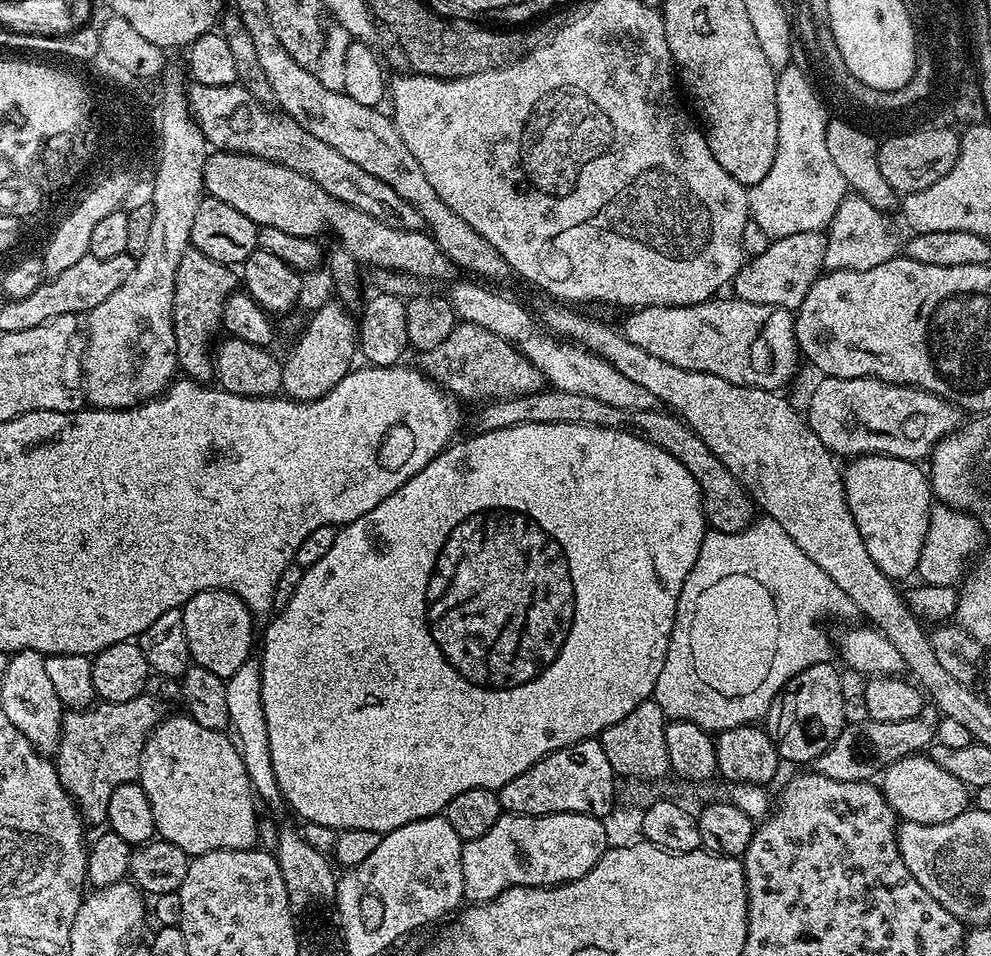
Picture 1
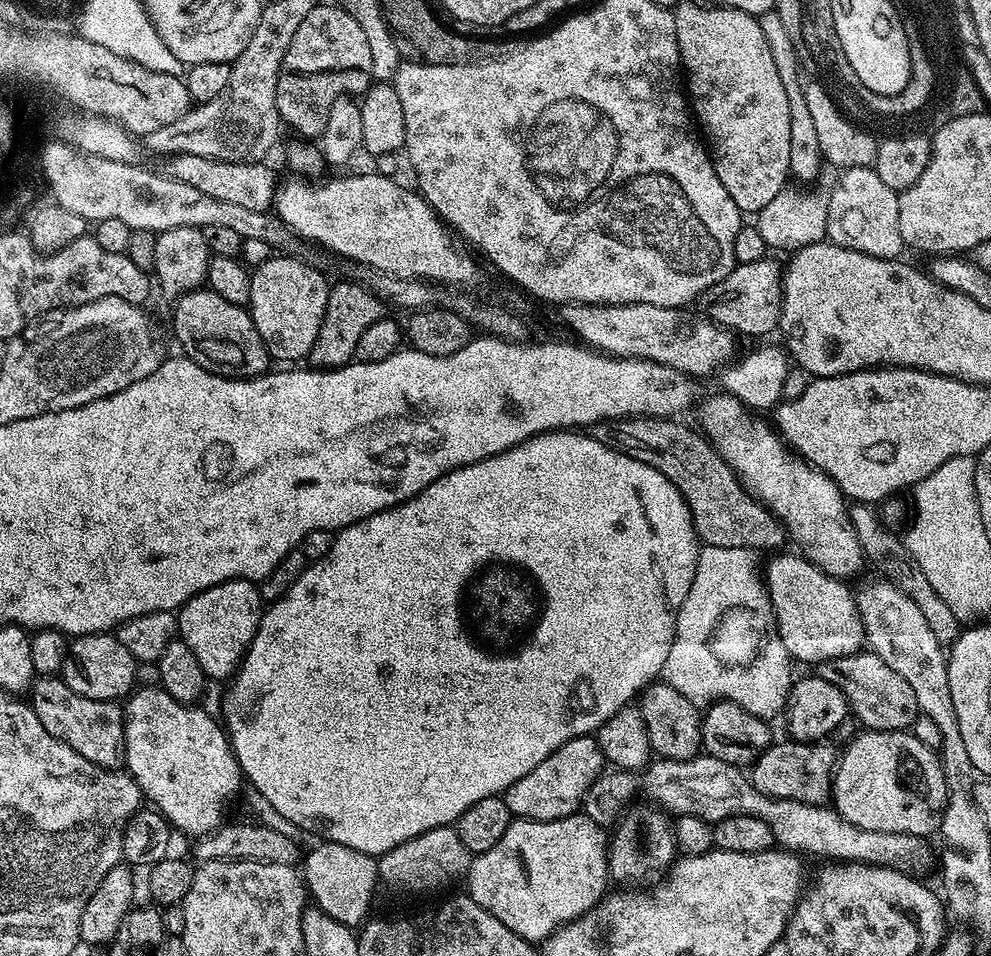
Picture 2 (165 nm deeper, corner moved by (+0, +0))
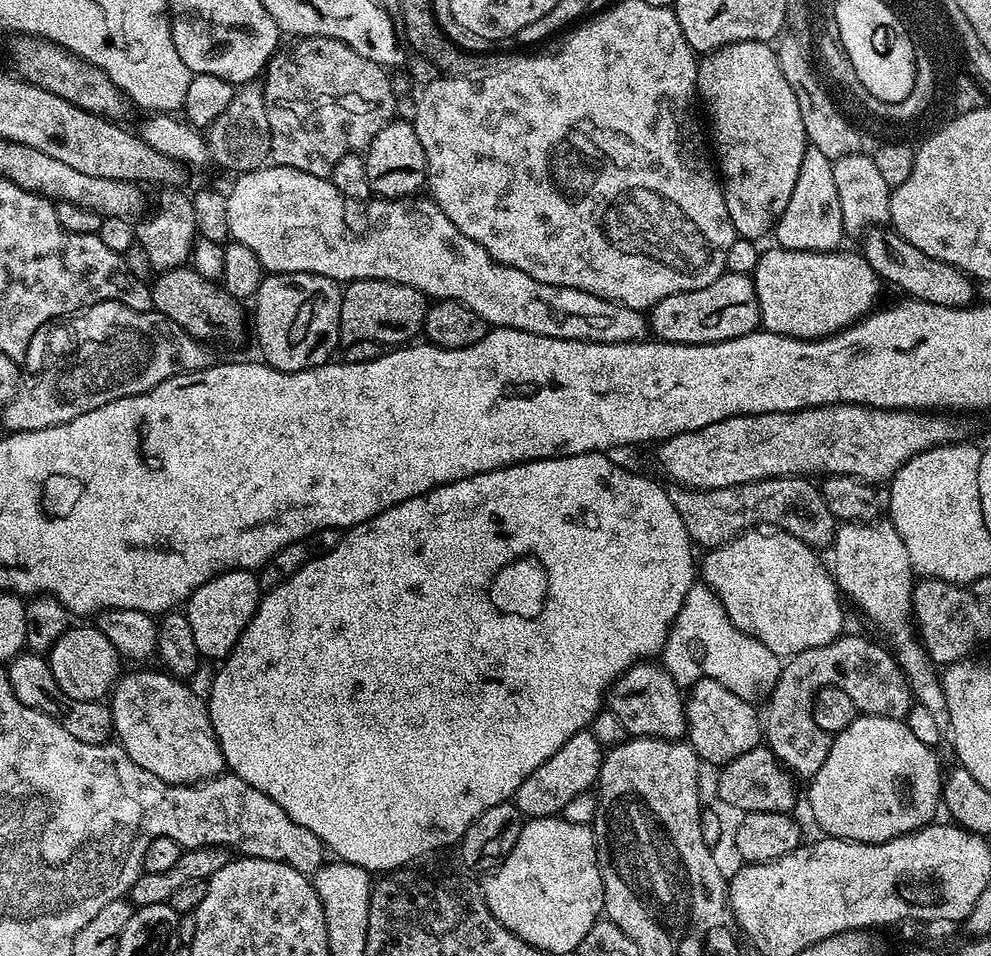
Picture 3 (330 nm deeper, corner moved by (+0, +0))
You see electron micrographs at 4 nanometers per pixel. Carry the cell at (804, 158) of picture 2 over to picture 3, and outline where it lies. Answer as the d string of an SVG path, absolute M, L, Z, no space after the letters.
M808 147L802 154L802 166L798 169L798 182L786 210L774 229L775 243L786 250L803 252L835 252L841 247L840 239L846 233L842 226L842 206L838 202L838 186L834 186L834 161L826 158L822 150Z

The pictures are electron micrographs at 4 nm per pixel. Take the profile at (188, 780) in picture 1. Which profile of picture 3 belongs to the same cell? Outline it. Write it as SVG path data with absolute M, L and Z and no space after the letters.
M167 671L132 672L121 675L116 687L110 693L112 710L112 727L115 739L121 748L130 754L142 770L150 770L150 774L158 774L162 782L167 784L194 784L201 780L210 780L225 771L224 755L220 749L218 738L214 734L214 726L210 722L208 705L198 698L194 690L183 679L168 675Z

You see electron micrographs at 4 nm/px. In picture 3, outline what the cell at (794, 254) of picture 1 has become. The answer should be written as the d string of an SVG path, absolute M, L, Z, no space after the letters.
M730 271L710 282L710 286L662 298L647 313L647 318L651 335L665 344L713 344L745 336L761 327L760 307L751 275Z

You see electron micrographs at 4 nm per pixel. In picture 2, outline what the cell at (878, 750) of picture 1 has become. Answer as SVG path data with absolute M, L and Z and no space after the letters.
M791 738L785 739L785 744L773 742L750 768L752 784L762 794L775 800L793 800L803 804L818 804L821 806L829 803L832 794L832 775L836 772L838 752L828 742L797 742Z

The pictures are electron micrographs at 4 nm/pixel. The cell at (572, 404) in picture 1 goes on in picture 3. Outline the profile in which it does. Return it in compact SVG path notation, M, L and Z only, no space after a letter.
M775 476L769 480L755 480L749 484L739 484L729 488L690 488L687 486L672 486L668 488L670 502L674 502L674 510L678 510L678 518L682 518L682 526L686 526L688 538L693 545L701 549L711 550L729 544L734 537L761 526L775 526L779 531L789 532L803 544L809 544L817 550L824 550L831 545L836 536L838 521L824 501L823 491L816 488L811 479L802 476Z

